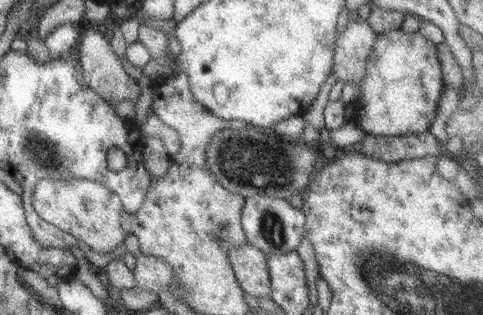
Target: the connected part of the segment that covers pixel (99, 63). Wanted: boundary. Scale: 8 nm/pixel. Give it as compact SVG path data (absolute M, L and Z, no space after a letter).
M89 29L85 31L78 41L77 53L79 53L79 67L83 74L83 81L88 87L96 91L109 103L120 101L131 101L136 103L139 99L139 85L134 78L131 78L121 65L121 60L113 52L109 40L101 35L100 29Z

